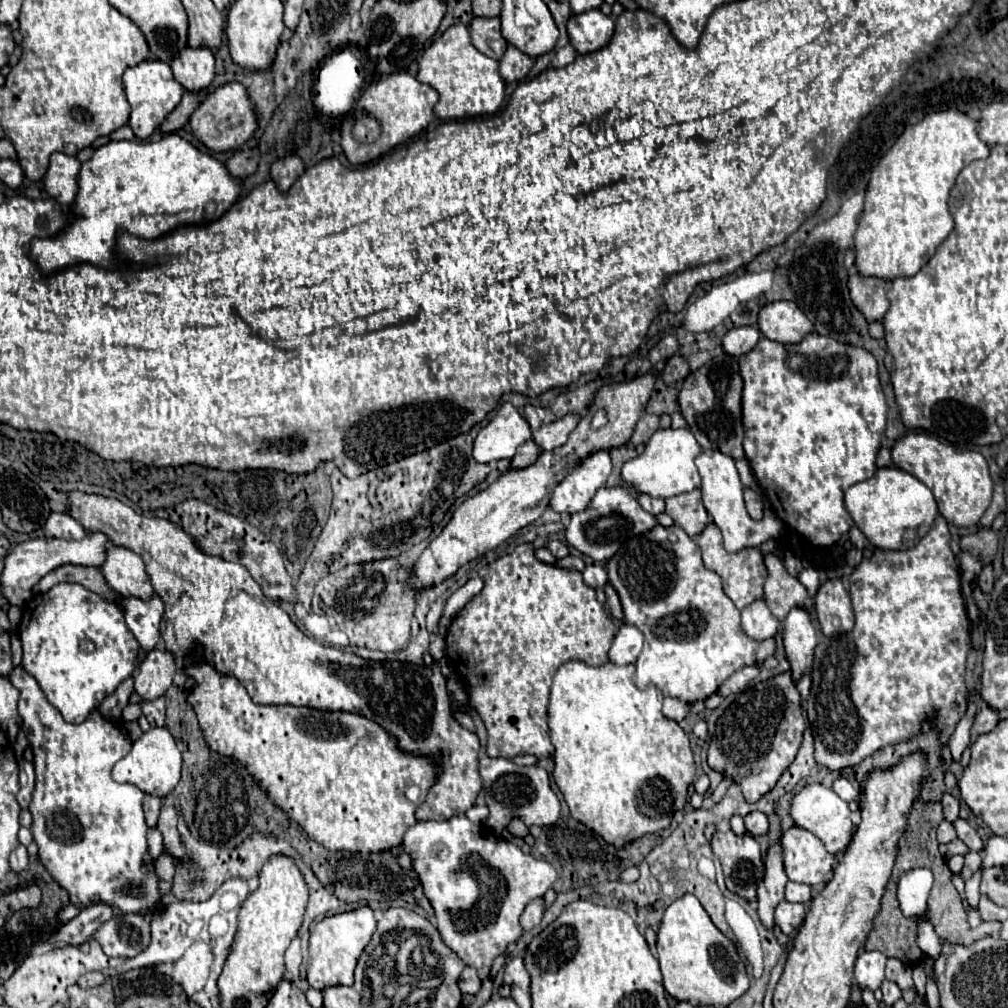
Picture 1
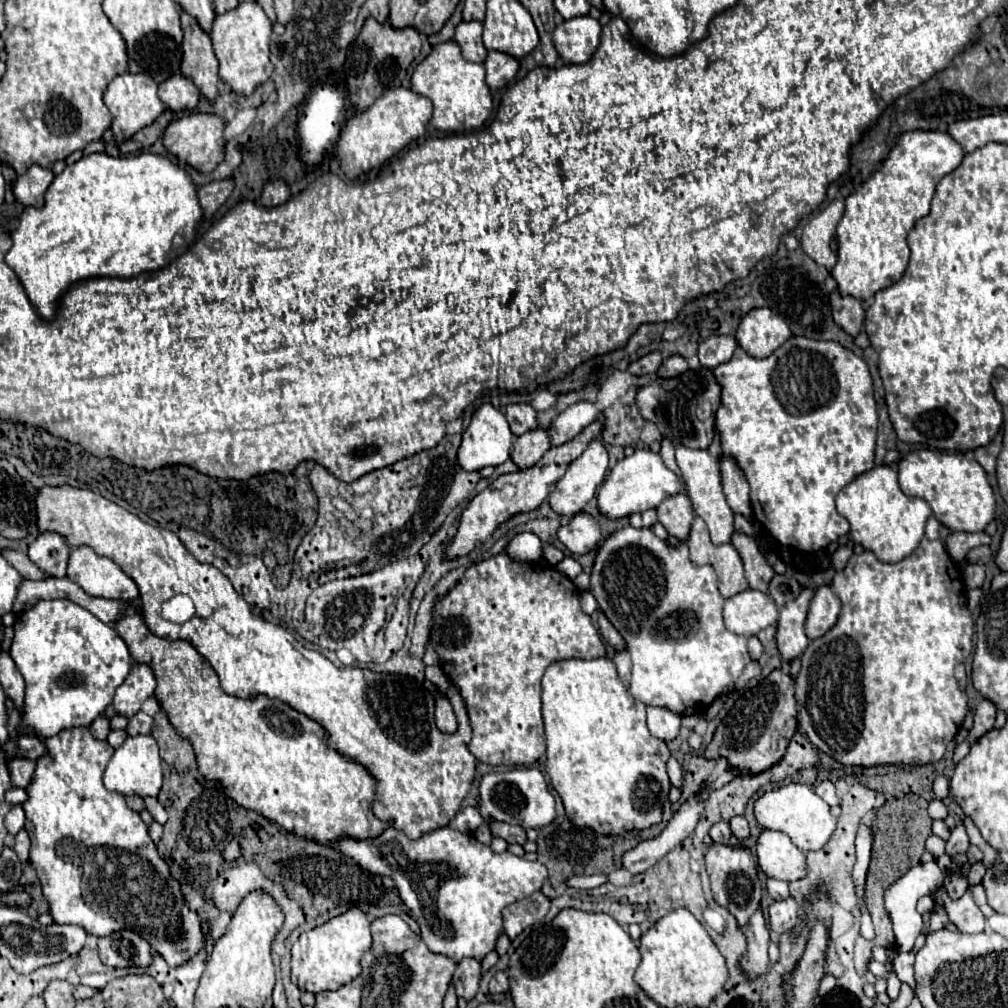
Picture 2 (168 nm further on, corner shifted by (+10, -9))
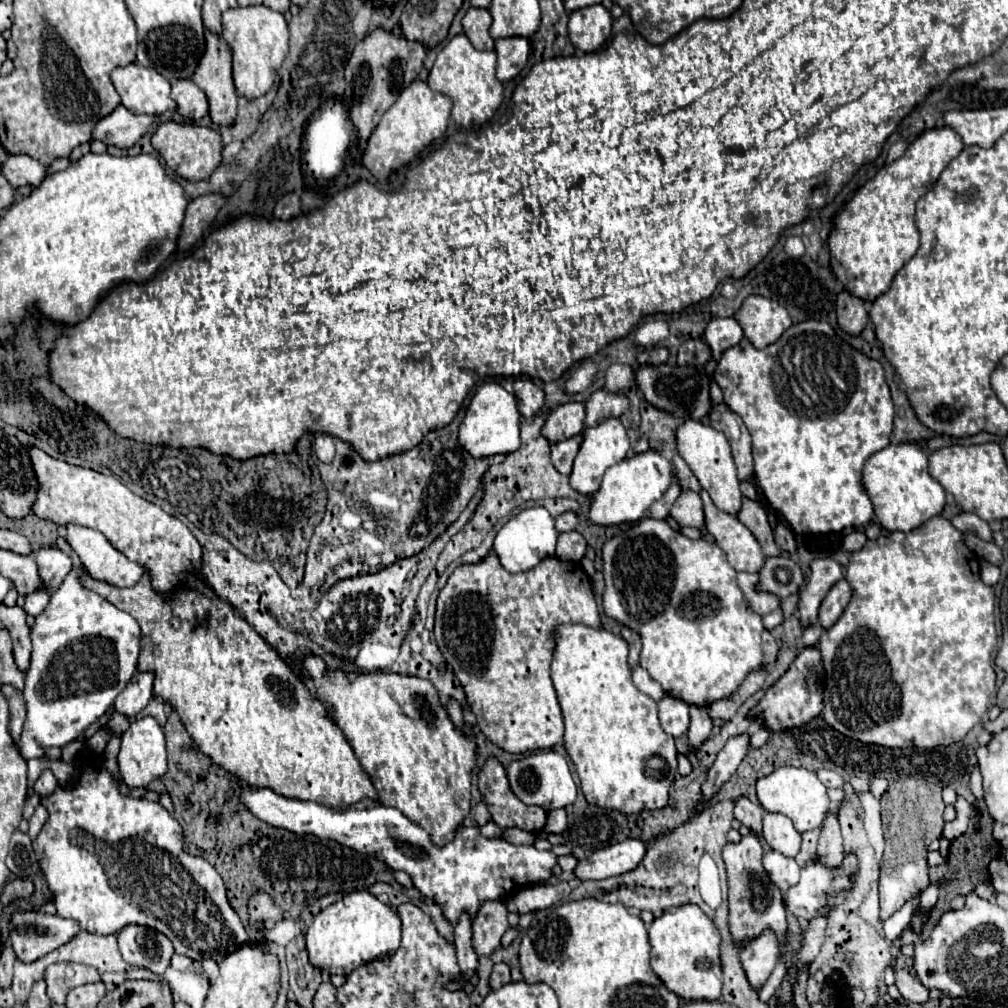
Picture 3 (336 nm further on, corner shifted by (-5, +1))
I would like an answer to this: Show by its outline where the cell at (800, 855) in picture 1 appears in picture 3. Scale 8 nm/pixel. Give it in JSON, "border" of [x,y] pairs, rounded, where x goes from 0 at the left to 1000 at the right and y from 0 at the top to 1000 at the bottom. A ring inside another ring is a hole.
{"border":[[[777,808],[757,810],[757,829],[767,843],[779,849],[789,849],[793,845],[795,827],[787,821],[785,813]]]}

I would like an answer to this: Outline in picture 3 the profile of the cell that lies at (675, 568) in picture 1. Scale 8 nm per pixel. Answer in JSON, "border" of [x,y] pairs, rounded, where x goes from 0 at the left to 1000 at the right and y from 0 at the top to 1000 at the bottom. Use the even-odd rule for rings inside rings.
{"border":[[[638,514],[636,518],[628,520],[624,526],[620,526],[620,528],[616,528],[616,530],[612,530],[606,536],[600,538],[600,542],[598,542],[598,571],[600,571],[600,587],[598,587],[598,605],[600,605],[600,609],[606,611],[608,615],[612,615],[614,619],[630,625],[636,631],[636,637],[638,637],[636,661],[646,669],[648,675],[652,675],[658,681],[658,685],[664,690],[676,692],[682,698],[703,700],[709,694],[723,692],[727,687],[733,685],[733,681],[737,679],[741,669],[745,669],[749,665],[755,665],[759,661],[757,647],[755,647],[755,627],[757,627],[755,611],[743,605],[741,595],[739,595],[739,591],[737,591],[737,587],[731,579],[731,567],[725,563],[725,560],[721,558],[719,548],[711,540],[705,540],[701,536],[686,536],[686,534],[666,526],[660,516]]]}

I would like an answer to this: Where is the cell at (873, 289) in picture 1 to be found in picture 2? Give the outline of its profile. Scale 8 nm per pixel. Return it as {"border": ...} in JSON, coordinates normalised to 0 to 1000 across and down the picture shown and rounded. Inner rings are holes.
{"border":[[[827,288],[823,292],[823,300],[825,300],[825,313],[829,317],[829,321],[839,327],[845,333],[851,333],[855,323],[857,323],[857,315],[859,315],[859,308],[855,298],[849,296],[837,296],[831,292],[831,288]]]}

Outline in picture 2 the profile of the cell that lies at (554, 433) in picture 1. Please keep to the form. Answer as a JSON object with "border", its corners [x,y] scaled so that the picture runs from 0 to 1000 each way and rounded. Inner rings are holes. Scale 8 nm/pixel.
{"border":[[[571,399],[571,401],[563,403],[544,423],[544,433],[546,433],[548,442],[558,442],[560,438],[563,438],[571,431],[575,431],[577,425],[581,425],[589,417],[597,417],[597,415],[599,415],[599,411],[593,409],[593,405],[585,399]]]}

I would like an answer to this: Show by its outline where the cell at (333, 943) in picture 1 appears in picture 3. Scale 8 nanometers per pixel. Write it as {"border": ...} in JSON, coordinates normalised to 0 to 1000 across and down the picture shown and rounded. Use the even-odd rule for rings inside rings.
{"border":[[[364,883],[342,887],[336,895],[318,903],[304,926],[304,941],[311,958],[326,966],[346,968],[352,960],[394,944],[398,935],[398,913],[394,905],[376,895]]]}

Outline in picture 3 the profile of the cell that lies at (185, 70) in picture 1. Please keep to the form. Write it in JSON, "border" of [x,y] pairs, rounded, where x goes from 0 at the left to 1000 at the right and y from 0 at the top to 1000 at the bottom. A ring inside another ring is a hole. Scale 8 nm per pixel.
{"border":[[[176,79],[170,85],[170,97],[176,101],[176,111],[182,117],[197,119],[205,113],[205,95],[191,79]]]}

